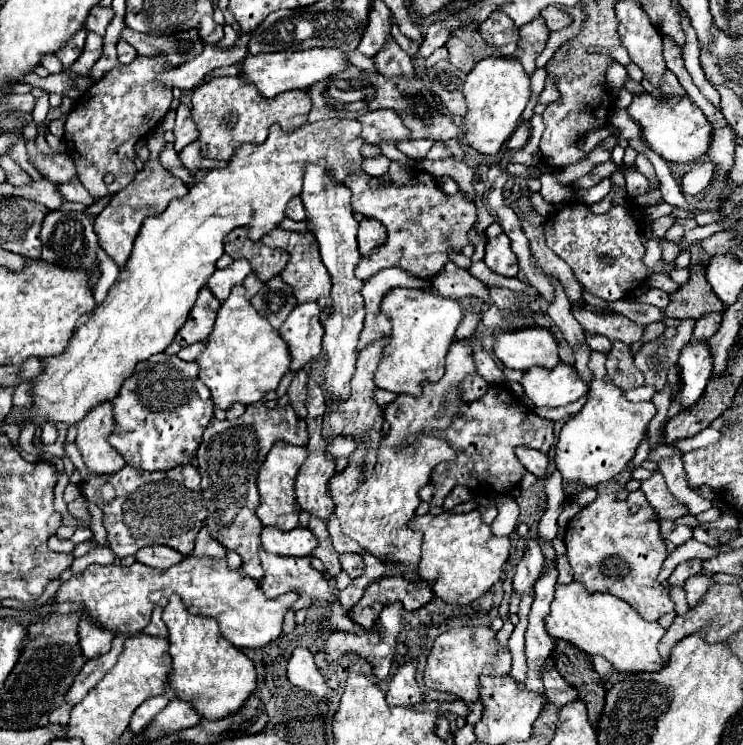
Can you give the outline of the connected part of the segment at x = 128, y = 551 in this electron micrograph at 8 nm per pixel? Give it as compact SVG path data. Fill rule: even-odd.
M192 463L178 465L170 471L162 471L162 473L154 473L154 475L142 473L140 469L134 469L132 465L124 465L122 471L118 471L114 475L106 475L106 477L88 473L86 479L80 483L80 493L86 501L92 501L102 509L102 513L104 513L102 525L108 531L108 547L118 557L134 555L138 549L148 547L148 545L168 545L168 547L180 551L182 555L190 555L192 549L194 549L194 539L196 539L198 531L202 529L204 519L206 519L206 503L202 501L200 477L198 477L196 465L192 465ZM102 483L112 483L114 485L114 489L116 489L116 499L114 501L110 501L110 503L102 501L102 497L98 493L98 487Z

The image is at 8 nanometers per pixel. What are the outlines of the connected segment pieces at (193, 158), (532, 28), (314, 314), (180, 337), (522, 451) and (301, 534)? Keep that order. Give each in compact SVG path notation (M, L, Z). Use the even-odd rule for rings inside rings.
M194 141L194 143L186 145L186 149L180 151L180 159L182 159L184 167L190 169L192 173L196 173L202 167L214 169L214 167L226 167L228 165L228 161L216 161L216 159L202 157L202 145L200 145L200 141Z
M538 17L538 19L518 27L518 35L520 35L520 41L518 41L516 57L522 63L522 67L526 69L526 73L530 75L536 69L536 65L534 65L536 57L542 53L546 41L548 41L548 27Z
M316 301L300 303L288 315L284 325L278 329L280 337L288 343L292 353L292 371L302 369L308 361L312 361L320 351L324 327L320 321L320 305Z
M204 287L198 293L198 299L196 299L186 323L176 333L176 341L182 347L196 343L196 341L206 341L206 337L212 333L218 309L220 309L220 301L212 295L212 291L208 291L208 287Z
M518 447L516 455L518 455L520 463L526 467L526 471L534 473L538 479L548 475L548 461L550 461L548 455L534 451L534 449L528 449L528 447Z
M264 527L260 533L260 541L266 551L290 557L308 557L314 547L318 547L318 539L306 527L296 527L292 531Z

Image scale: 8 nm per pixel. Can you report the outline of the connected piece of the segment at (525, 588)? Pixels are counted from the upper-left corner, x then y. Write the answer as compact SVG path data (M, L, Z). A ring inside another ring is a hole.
M530 539L524 551L522 561L516 567L516 575L514 575L514 591L522 597L526 593L532 593L532 587L536 583L536 579L540 577L544 565L544 555L536 543L536 539Z

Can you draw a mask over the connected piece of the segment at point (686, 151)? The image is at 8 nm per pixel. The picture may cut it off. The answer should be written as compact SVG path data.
M634 95L628 107L630 117L640 125L644 143L670 163L700 163L712 141L712 125L690 99L654 99L652 95Z

